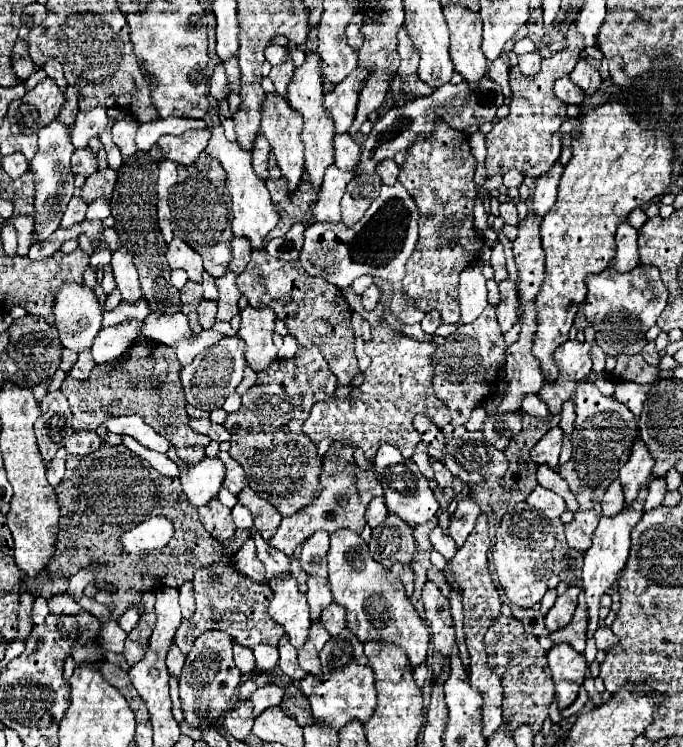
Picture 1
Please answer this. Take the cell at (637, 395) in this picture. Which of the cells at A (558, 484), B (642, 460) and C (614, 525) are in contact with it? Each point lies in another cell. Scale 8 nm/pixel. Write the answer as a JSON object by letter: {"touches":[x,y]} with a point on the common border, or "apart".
{"A":"apart","B":"apart","C":"apart"}

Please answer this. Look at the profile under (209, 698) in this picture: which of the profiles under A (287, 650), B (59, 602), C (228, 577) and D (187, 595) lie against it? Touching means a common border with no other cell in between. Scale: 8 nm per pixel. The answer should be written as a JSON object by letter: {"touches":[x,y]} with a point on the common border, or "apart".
{"A":"apart","B":"apart","C":{"touches":[209,630]},"D":"apart"}

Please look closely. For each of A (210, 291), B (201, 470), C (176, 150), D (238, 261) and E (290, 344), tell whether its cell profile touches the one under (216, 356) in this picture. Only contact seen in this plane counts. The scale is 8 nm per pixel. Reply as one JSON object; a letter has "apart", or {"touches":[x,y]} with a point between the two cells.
{"A":"apart","B":"apart","C":"apart","D":"apart","E":"apart"}

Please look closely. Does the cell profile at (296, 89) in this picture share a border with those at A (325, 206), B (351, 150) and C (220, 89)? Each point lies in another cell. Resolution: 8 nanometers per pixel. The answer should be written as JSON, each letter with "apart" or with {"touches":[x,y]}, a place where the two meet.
{"A":{"touches":[324,175]},"B":{"touches":[333,150]},"C":"apart"}

